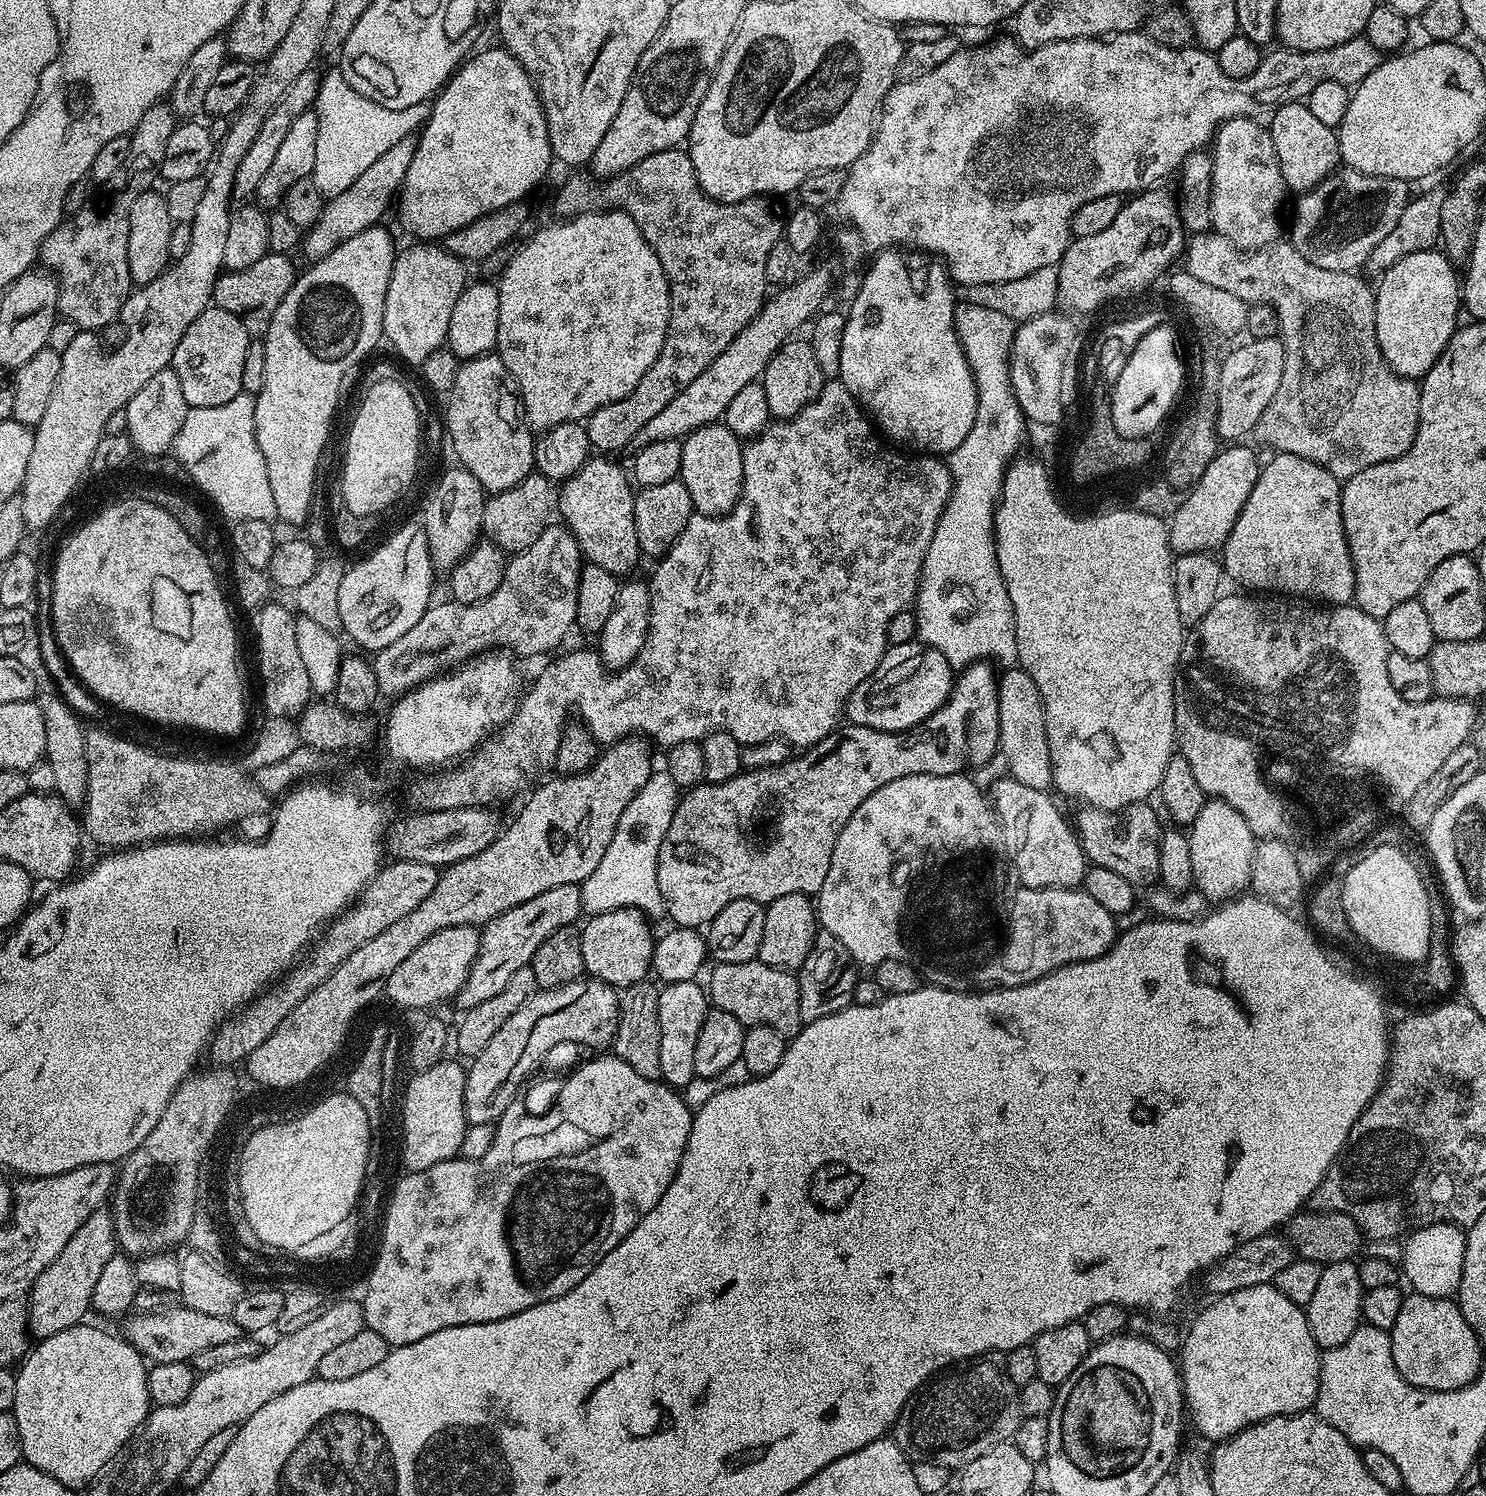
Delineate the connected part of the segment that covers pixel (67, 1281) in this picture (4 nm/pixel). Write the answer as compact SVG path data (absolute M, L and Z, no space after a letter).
M104 1208L94 1211L68 1240L54 1262L38 1274L27 1293L28 1330L37 1341L50 1338L83 1321L83 1315L88 1314L91 1307L94 1285L117 1248L111 1213Z

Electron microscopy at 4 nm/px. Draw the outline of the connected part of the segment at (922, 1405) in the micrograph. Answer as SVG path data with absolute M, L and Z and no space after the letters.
M977 1358L953 1364L917 1388L900 1411L894 1428L897 1441L913 1457L938 1462L949 1470L961 1470L992 1447L1011 1441L1022 1419L1020 1394L992 1358Z

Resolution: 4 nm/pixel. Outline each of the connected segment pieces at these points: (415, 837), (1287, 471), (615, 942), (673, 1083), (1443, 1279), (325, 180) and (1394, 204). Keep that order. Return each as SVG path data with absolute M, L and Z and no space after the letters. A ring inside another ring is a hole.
M491 807L455 808L426 812L413 811L413 816L404 816L393 823L386 832L386 848L393 852L396 860L422 862L438 870L449 864L457 864L474 854L482 854L490 842L494 842L502 831L502 823ZM396 824L396 825L395 825Z
M1285 452L1275 453L1272 460L1267 462L1261 467L1258 481L1254 484L1254 489L1250 492L1250 497L1247 498L1243 504L1242 513L1238 516L1238 521L1234 524L1234 528L1227 540L1224 547L1221 549L1222 568L1225 575L1228 575L1236 582L1248 587L1245 589L1253 590L1256 592L1263 592L1262 590L1272 590L1274 594L1294 594L1296 598L1304 598L1300 596L1308 596L1316 598L1318 602L1331 604L1334 606L1347 605L1354 597L1356 592L1356 579L1354 578L1354 568L1352 555L1349 552L1348 539L1345 536L1345 526L1342 522L1341 512L1341 481L1336 476L1330 474L1322 466L1317 463L1310 462L1309 459L1300 458L1298 455L1286 454Z
M619 908L606 914L588 916L579 929L584 971L593 980L601 980L617 990L649 979L652 951L656 945L649 917L636 908Z
M696 980L674 982L660 988L658 998L658 1026L660 1027L661 1065L660 1080L669 1088L683 1090L696 1077L694 1046L698 1046L698 1030L710 1010L710 997Z
M1431 1224L1425 1228L1417 1228L1407 1233L1403 1241L1402 1276L1408 1279L1413 1293L1430 1298L1452 1298L1459 1293L1462 1282L1462 1266L1466 1262L1466 1242L1468 1237L1465 1229L1459 1224Z
M338 70L320 76L320 90L316 95L314 111L318 118L318 151L314 157L311 180L326 198L350 190L354 178L363 174L377 158L382 158L390 146L413 135L432 112L431 103L406 106L406 110L390 110L378 106L370 98L358 94L350 82ZM416 128L416 129L415 129Z
M1341 167L1297 199L1300 201L1292 212L1290 243L1302 258L1314 262L1314 266L1322 266L1322 270L1363 269L1370 250L1398 226L1398 218L1402 218L1402 210L1410 199L1408 188L1406 180L1371 176Z

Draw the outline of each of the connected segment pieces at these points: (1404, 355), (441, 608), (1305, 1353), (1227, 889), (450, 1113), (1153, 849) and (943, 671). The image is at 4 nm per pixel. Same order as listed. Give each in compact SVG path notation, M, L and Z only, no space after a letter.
M1443 251L1419 252L1394 262L1394 266L1390 266L1379 277L1380 285L1375 285L1378 346L1390 367L1407 380L1419 381L1423 378L1430 366L1438 362L1442 350L1446 350L1450 338L1457 330L1456 315L1462 312L1462 284L1455 271L1457 269Z
M546 526L540 536L524 552L515 553L504 565L504 580L485 600L475 600L472 604L462 604L449 599L448 604L433 603L398 642L390 642L380 652L375 653L372 669L378 680L381 697L399 698L412 692L420 684L432 680L465 662L493 650L507 650L520 656L540 656L551 648L556 648L578 620L580 606L580 573L582 553L578 542L567 527Z
M1275 1283L1263 1284L1262 1286L1246 1286L1246 1290L1234 1290L1233 1292L1226 1294L1225 1296L1215 1297L1215 1299L1213 1299L1211 1302L1213 1304L1206 1305L1205 1308L1202 1309L1201 1312L1193 1318L1192 1325L1190 1325L1188 1328L1188 1334L1186 1330L1186 1335L1182 1340L1182 1347L1179 1349L1179 1352L1181 1351L1180 1356L1178 1355L1180 1382L1184 1386L1184 1402L1186 1405L1187 1415L1190 1417L1190 1424L1192 1420L1193 1426L1196 1427L1197 1430L1200 1431L1206 1439L1212 1440L1211 1442L1223 1442L1229 1440L1231 1436L1236 1436L1239 1432L1241 1432L1242 1429L1250 1427L1251 1424L1257 1424L1258 1422L1269 1420L1270 1418L1274 1418L1275 1416L1293 1416L1294 1414L1298 1414L1299 1412L1309 1411L1309 1409L1311 1409L1313 1405L1315 1405L1316 1395L1318 1394L1318 1390L1320 1389L1320 1365L1322 1363L1322 1349L1320 1349L1319 1346L1316 1345L1314 1338L1310 1334L1307 1311L1305 1311L1305 1309L1301 1307L1301 1305L1290 1302L1290 1298L1286 1298L1286 1294L1282 1294L1282 1290L1278 1290Z
M1205 799L1202 814L1198 814L1198 818L1190 825L1188 841L1190 842L1190 863L1194 866L1194 888L1204 895L1205 901L1227 902L1241 895L1251 885L1252 863L1258 840L1252 835L1250 826L1246 826L1246 818L1242 818L1242 814L1234 810L1234 806L1221 800Z
M444 1058L425 1072L417 1072L412 1076L408 1088L403 1089L402 1096L408 1099L407 1107L407 1171L417 1172L426 1170L438 1162L446 1162L453 1159L459 1153L462 1146L462 1138L466 1134L469 1123L464 1113L464 1077L466 1075L465 1065L458 1063L455 1059Z
M1148 802L1131 804L1118 809L1117 812L1103 812L1100 808L1081 807L1079 809L1081 812L1077 814L1076 820L1074 816L1074 831L1080 838L1080 845L1085 857L1092 864L1106 866L1106 870L1114 870L1116 873L1122 874L1122 878L1126 878L1126 882L1137 886L1143 886L1143 884L1155 885L1160 879L1158 858L1162 827L1160 828L1160 820L1156 817L1156 812L1150 805L1151 803Z
M893 643L882 662L848 695L844 716L848 724L866 726L883 732L908 732L939 710L951 696L954 670L928 644Z

